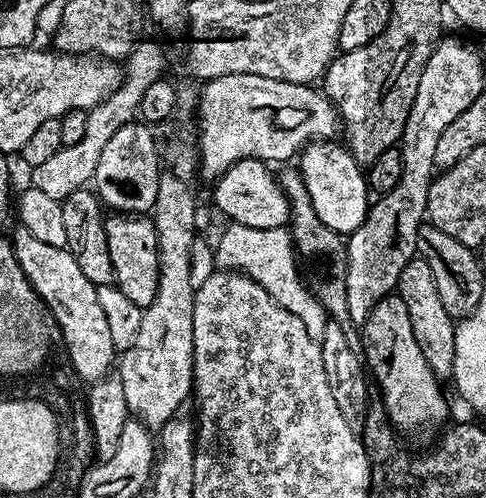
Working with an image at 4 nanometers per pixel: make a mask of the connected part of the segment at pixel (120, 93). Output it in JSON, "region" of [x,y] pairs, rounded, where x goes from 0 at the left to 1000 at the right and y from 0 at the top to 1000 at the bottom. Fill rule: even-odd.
{"region":[[[288,80],[261,110],[249,171],[208,211],[193,213],[181,227],[173,279],[148,293],[128,293],[99,325],[70,335],[62,343],[62,371],[84,378],[84,386],[128,406],[134,394],[142,394],[142,386],[173,380],[193,359],[200,329],[208,329],[208,303],[216,299],[216,289],[224,289],[233,265],[241,265],[241,257],[280,235],[290,193],[298,193],[298,177],[307,177],[307,169],[315,169],[325,157],[337,155],[335,100],[323,86],[302,82]]]}

